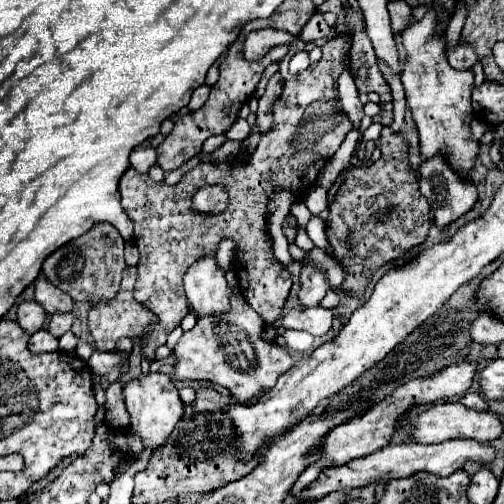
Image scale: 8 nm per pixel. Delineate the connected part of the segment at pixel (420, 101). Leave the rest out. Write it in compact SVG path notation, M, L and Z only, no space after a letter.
M427 11L421 21L413 23L413 27L407 27L401 33L407 53L401 83L405 87L405 99L413 113L413 121L419 129L421 157L429 159L437 151L443 151L451 167L455 171L463 171L463 177L467 177L479 151L479 143L469 137L469 123L473 113L473 71L457 71L449 65L445 55L445 37L437 33L437 15L433 15L433 11Z

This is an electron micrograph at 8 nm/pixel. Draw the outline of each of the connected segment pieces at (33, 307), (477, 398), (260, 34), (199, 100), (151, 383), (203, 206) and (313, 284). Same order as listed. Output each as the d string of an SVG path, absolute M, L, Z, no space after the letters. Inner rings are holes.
M35 299L21 301L21 305L17 309L17 323L23 331L27 331L29 335L37 333L43 327L45 319L47 319L47 313Z
M465 393L463 395L463 399L461 399L461 403L465 405L465 407L469 407L469 409L475 409L475 411L489 411L489 407L487 407L487 401L479 395L479 393Z
M268 28L258 29L248 34L244 42L244 57L248 61L255 61L263 58L275 45L289 45L289 53L295 55L305 47L305 43L289 35L288 32Z
M201 85L201 87L197 87L195 91L193 91L193 95L191 95L191 101L189 101L189 109L191 111L195 111L197 107L201 107L205 101L207 101L207 97L209 97L209 91L211 91L211 87L209 85Z
M141 373L139 377L123 385L123 397L127 411L131 415L129 429L143 439L145 447L149 449L161 447L183 415L183 401L177 395L177 387L173 385L173 379L165 373Z
M219 185L211 187L201 187L193 195L193 211L197 213L219 213L227 207L227 191L221 189Z
M303 265L301 289L299 289L301 305L303 307L317 307L327 291L329 291L327 273L317 265Z

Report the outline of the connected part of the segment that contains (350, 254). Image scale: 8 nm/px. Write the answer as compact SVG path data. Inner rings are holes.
M383 127L381 141L389 141L381 151L381 159L371 167L349 167L345 169L337 181L329 189L329 219L327 219L327 239L333 249L333 257L343 263L345 281L341 289L345 293L361 295L371 279L371 273L383 263L401 257L411 247L425 241L429 231L431 207L427 199L419 191L419 179L409 167L407 161L407 143L391 131L391 127ZM393 209L385 221L373 219L377 211ZM347 231L353 231L349 241L351 247L343 243ZM369 241L369 253L355 253Z

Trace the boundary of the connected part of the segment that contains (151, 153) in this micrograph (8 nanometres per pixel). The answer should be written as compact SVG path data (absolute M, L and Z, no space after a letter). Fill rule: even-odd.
M147 145L147 147L137 147L137 149L133 149L129 161L131 161L131 167L133 167L135 171L147 173L149 167L155 165L155 149L149 147L149 145Z

